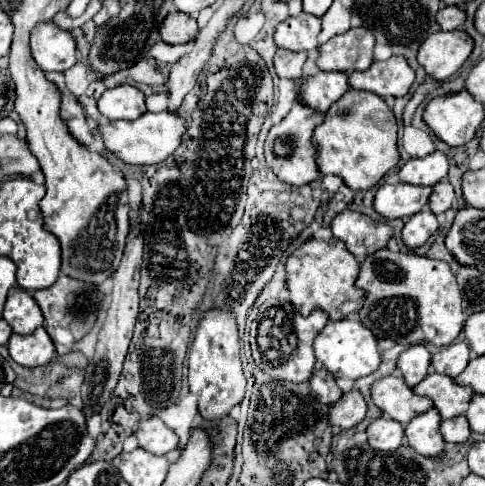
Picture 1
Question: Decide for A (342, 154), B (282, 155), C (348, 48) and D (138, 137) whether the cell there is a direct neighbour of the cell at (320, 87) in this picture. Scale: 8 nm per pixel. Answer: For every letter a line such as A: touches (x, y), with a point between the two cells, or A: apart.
A: touches (336, 100)
B: touches (309, 105)
C: touches (334, 70)
D: apart

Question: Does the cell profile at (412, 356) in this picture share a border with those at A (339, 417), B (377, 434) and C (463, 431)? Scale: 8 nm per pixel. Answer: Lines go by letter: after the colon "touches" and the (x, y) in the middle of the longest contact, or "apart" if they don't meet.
A: apart
B: apart
C: apart

